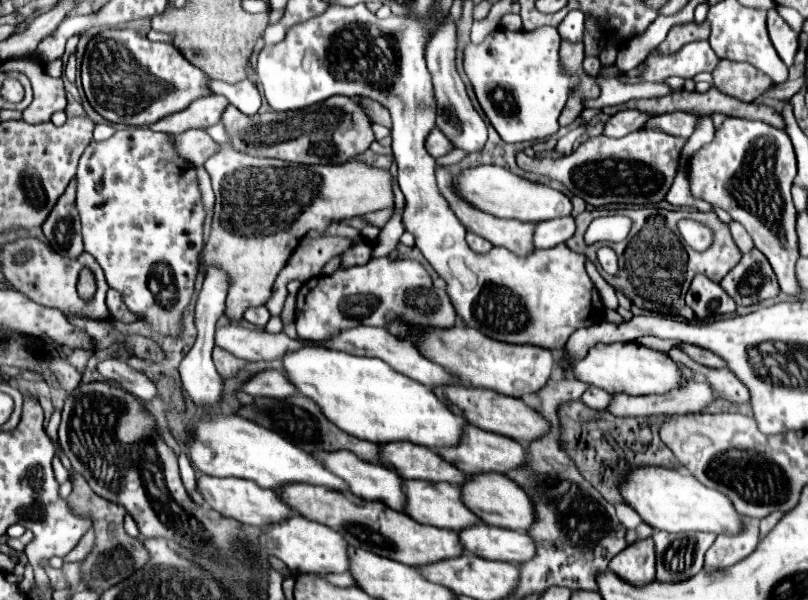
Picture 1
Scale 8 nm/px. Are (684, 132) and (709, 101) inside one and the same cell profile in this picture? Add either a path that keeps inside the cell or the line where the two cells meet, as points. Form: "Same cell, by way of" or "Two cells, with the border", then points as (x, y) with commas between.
Two cells, with the border (654, 114), (662, 115), (670, 112), (675, 112), (676, 110), (681, 110), (684, 112), (691, 112), (692, 114), (699, 114), (702, 116)

